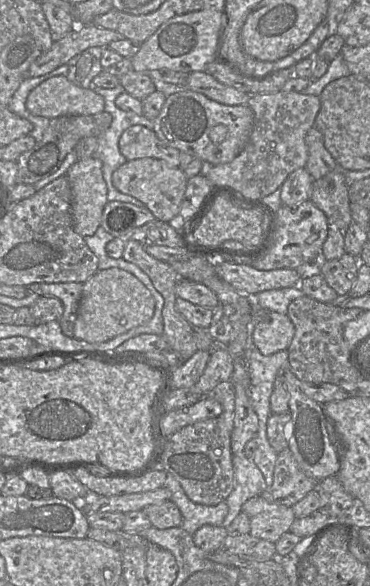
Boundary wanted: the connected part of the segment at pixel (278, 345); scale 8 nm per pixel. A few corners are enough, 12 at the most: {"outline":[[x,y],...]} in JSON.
{"outline":[[256,308],[253,343],[265,356],[287,350],[288,315]]}

